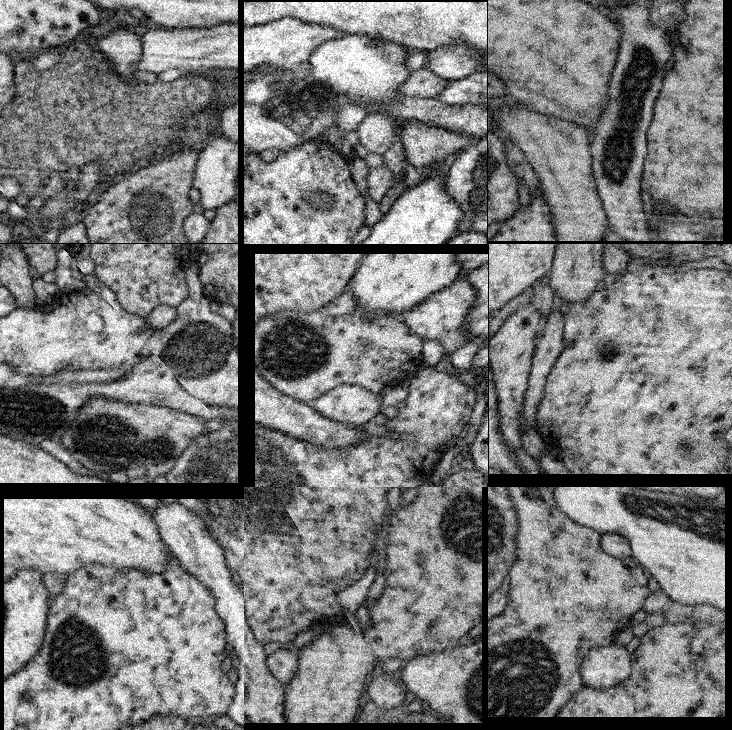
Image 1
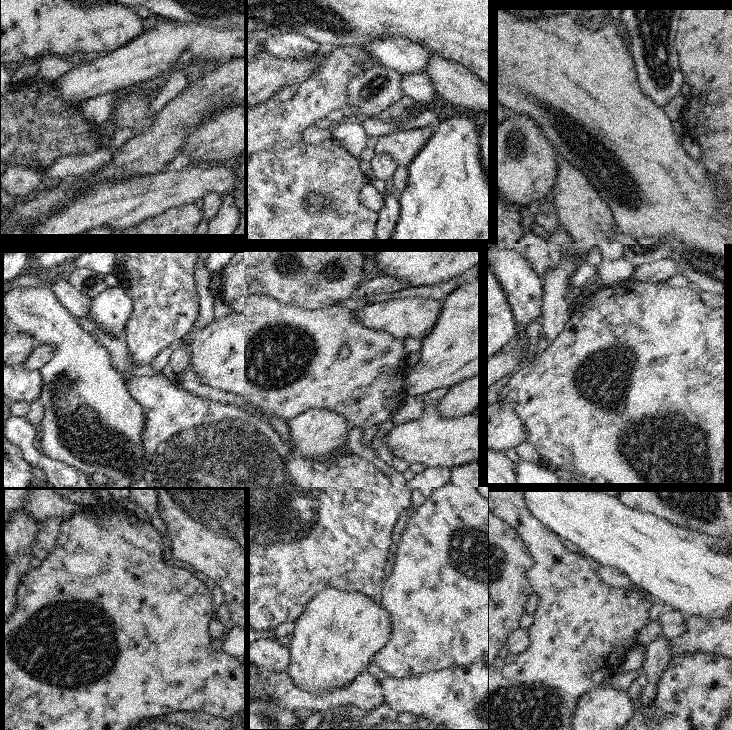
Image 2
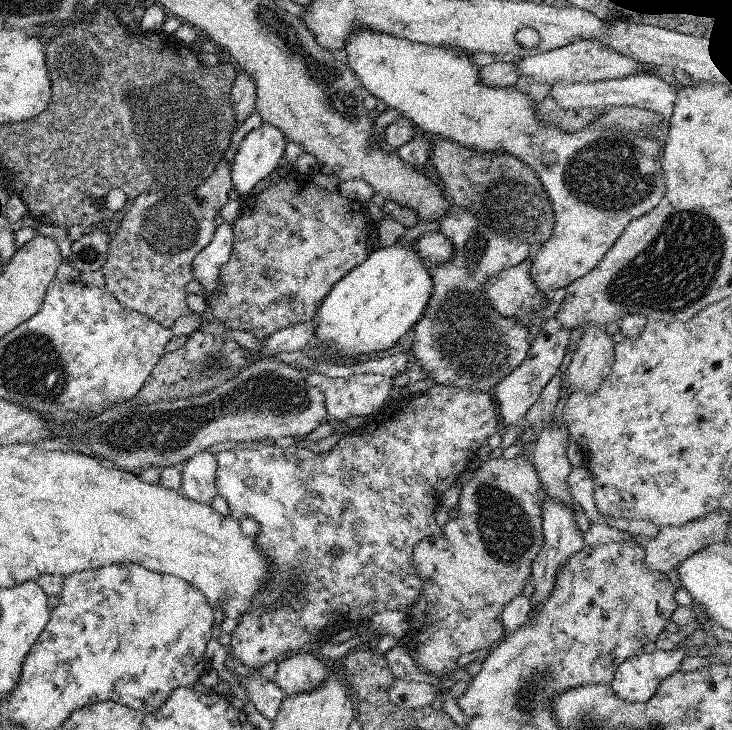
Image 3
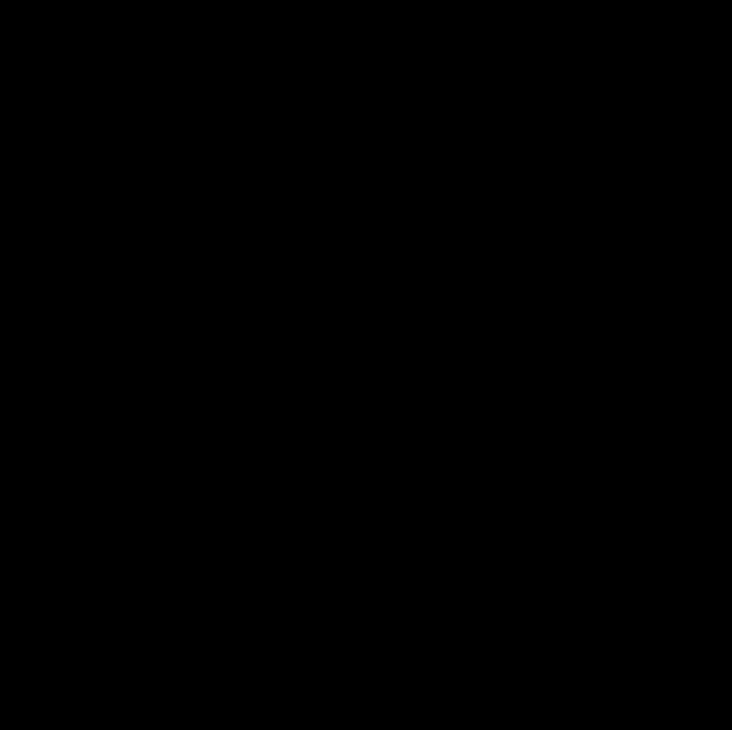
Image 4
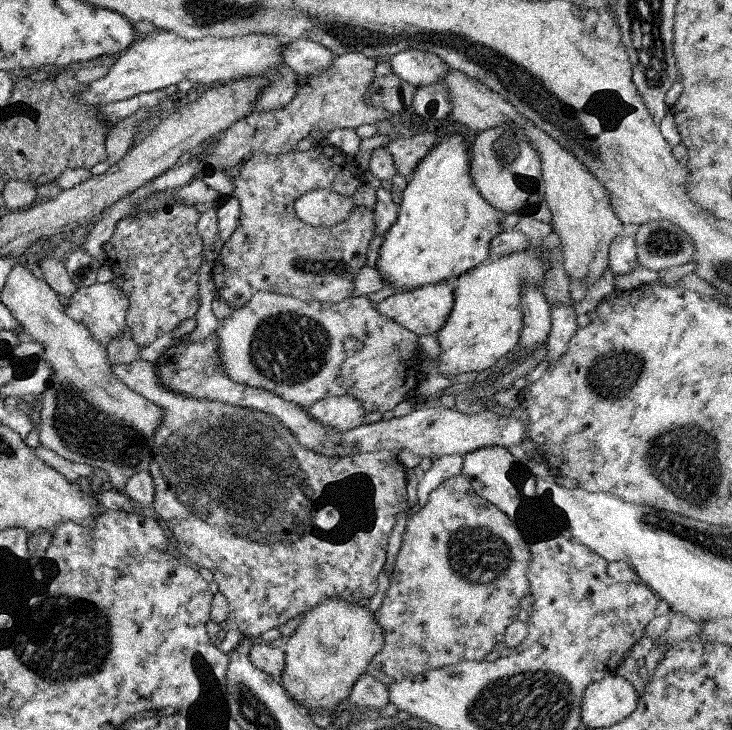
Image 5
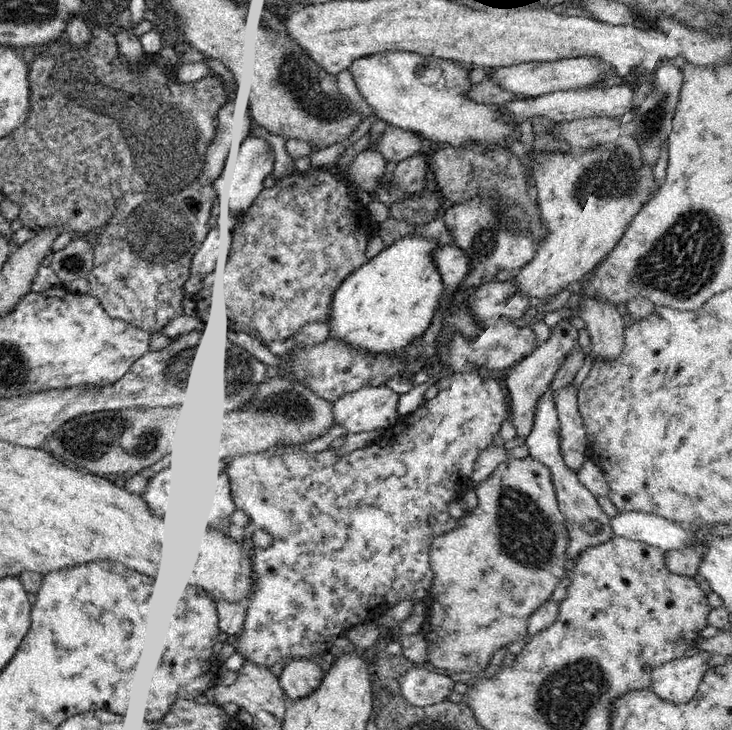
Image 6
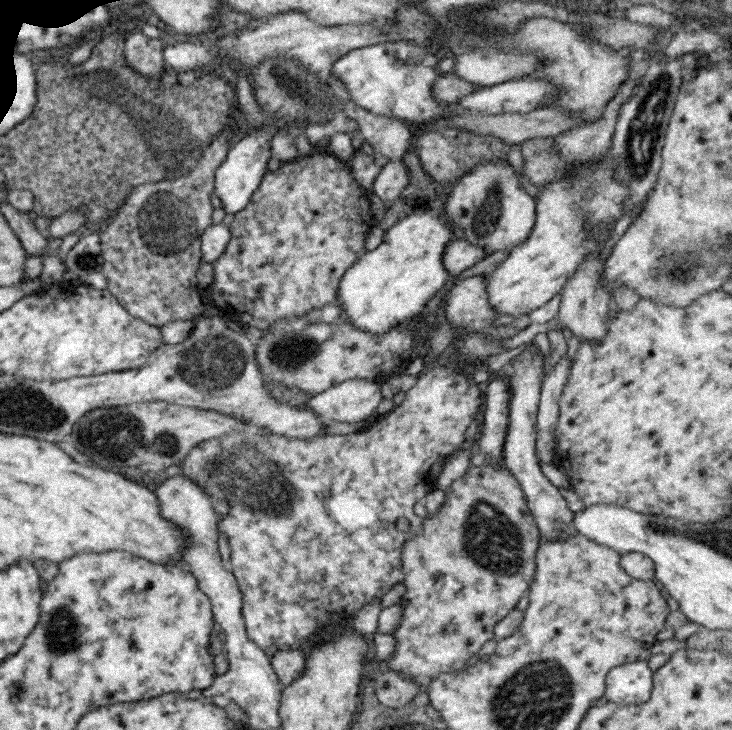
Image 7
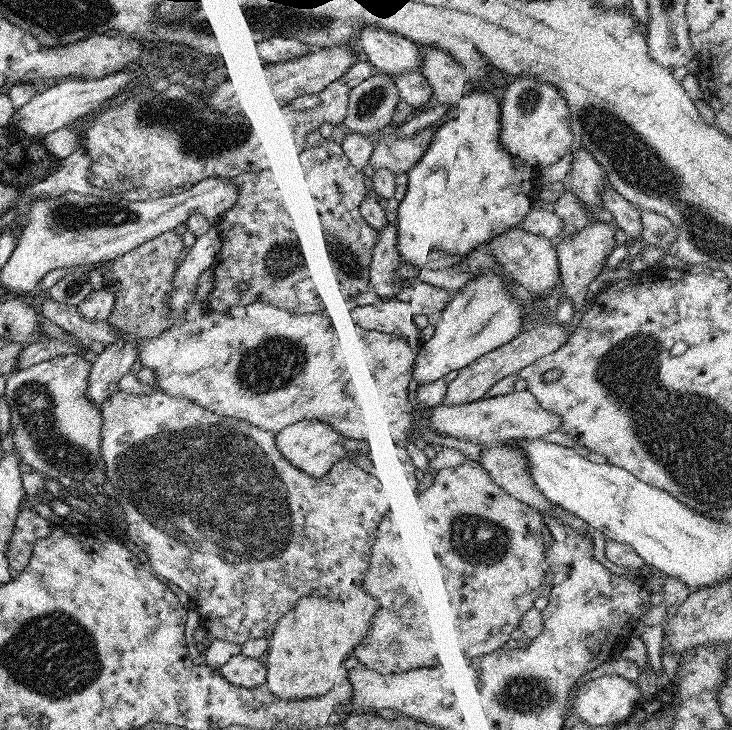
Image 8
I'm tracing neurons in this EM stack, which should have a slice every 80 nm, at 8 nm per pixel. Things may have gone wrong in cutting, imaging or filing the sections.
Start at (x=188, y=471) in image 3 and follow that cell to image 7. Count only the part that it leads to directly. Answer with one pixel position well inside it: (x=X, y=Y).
(x=251, y=682)

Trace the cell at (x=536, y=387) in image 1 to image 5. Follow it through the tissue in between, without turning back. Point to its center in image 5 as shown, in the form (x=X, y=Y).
(x=563, y=324)

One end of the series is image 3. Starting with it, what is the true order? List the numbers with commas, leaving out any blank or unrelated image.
3, 6, 7, 1, 5, 2, 8

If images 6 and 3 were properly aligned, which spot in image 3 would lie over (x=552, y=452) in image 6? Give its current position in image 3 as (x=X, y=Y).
(x=530, y=456)

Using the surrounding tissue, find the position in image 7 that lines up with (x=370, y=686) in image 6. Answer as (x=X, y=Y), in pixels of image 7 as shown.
(x=352, y=691)

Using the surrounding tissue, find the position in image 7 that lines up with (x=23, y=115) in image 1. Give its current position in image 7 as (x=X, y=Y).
(x=38, y=126)

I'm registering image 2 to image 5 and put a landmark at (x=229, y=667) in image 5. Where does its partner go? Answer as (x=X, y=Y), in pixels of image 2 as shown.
(x=234, y=670)

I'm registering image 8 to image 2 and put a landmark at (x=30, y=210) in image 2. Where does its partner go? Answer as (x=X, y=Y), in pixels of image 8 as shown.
(x=13, y=236)

